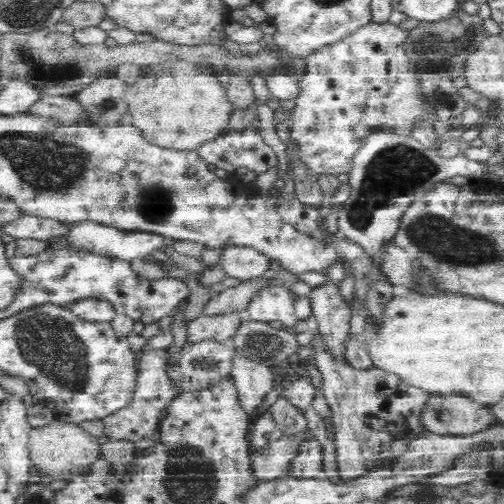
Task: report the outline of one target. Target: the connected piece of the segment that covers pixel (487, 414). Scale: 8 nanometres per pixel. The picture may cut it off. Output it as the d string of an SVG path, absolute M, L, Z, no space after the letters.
M452 394L444 398L432 395L424 408L423 423L433 434L474 436L486 432L496 420L490 406Z

